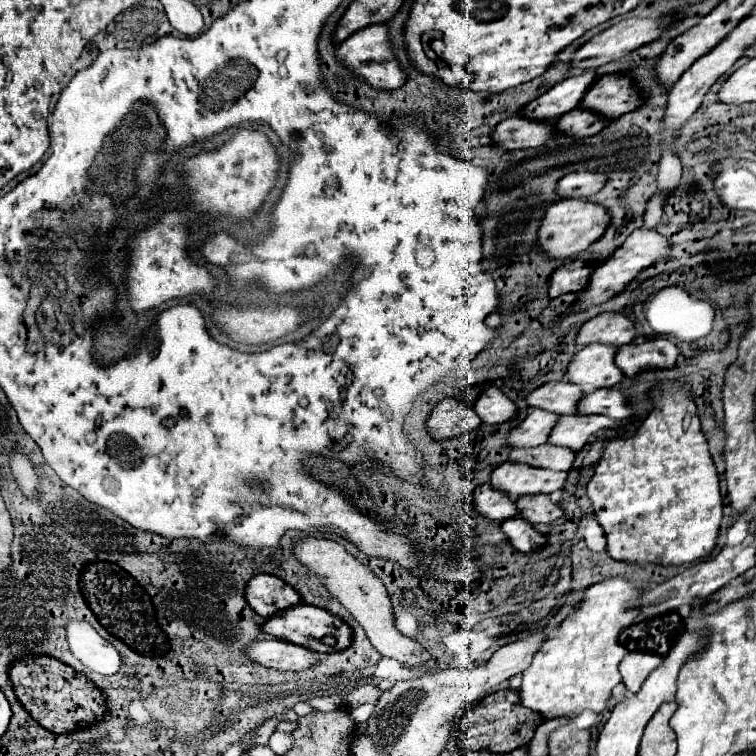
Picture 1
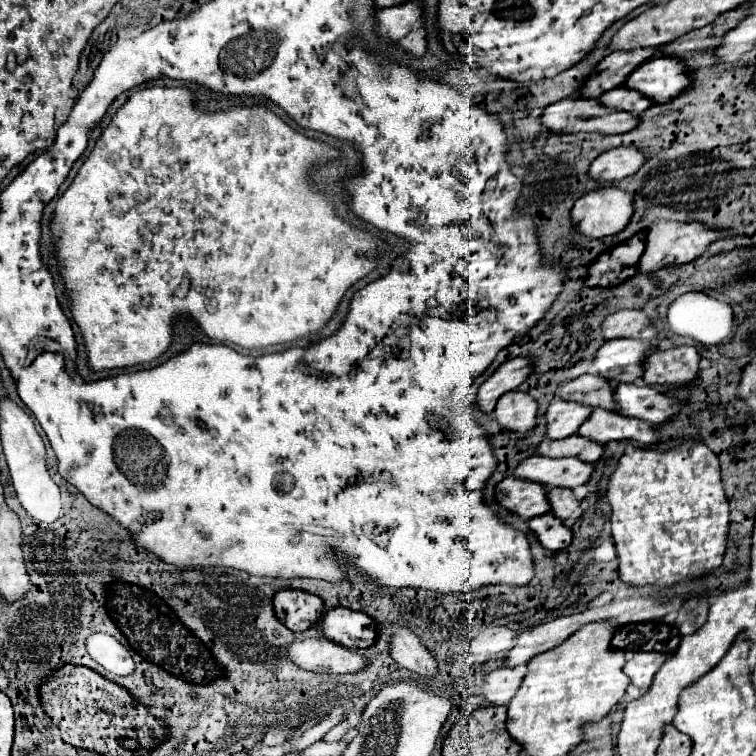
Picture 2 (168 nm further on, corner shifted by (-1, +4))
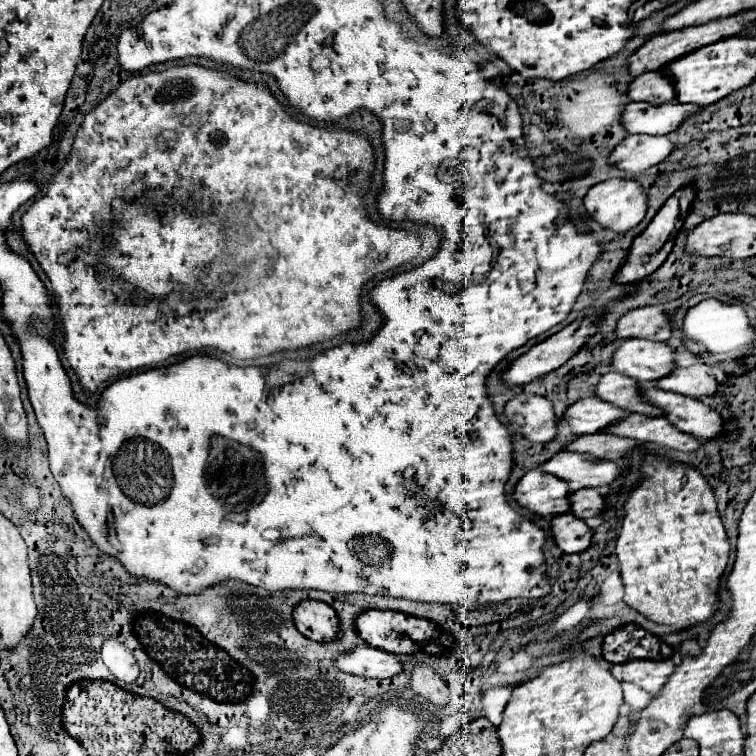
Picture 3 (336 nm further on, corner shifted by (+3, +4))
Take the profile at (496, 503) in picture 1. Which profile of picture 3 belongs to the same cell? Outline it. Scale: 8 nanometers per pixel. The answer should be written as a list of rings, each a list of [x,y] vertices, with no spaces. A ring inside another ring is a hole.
[[[530,470],[518,480],[514,500],[536,516],[556,516],[570,510],[568,492],[570,488],[564,480],[540,470]]]

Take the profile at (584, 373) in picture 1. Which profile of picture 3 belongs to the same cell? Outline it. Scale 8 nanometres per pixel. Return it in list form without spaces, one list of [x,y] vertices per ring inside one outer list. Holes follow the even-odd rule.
[[[630,338],[622,340],[614,352],[610,368],[634,378],[636,382],[650,382],[660,376],[668,376],[674,368],[674,354],[666,342]]]

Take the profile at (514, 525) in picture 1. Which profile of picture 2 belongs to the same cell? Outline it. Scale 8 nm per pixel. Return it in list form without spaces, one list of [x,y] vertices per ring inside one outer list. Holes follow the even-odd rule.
[[[554,514],[536,516],[534,520],[528,522],[528,526],[536,532],[540,544],[552,552],[560,552],[568,548],[572,542],[572,530],[564,526],[564,522]]]

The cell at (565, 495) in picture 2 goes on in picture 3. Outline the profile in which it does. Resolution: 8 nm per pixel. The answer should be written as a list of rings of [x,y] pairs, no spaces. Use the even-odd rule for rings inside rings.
[[[574,490],[570,492],[568,500],[570,500],[570,514],[582,520],[596,516],[604,508],[604,498],[596,490]]]

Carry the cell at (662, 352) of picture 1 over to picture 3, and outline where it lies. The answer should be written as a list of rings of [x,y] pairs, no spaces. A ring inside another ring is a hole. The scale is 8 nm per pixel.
[[[694,364],[694,366],[674,366],[674,370],[656,380],[660,390],[684,394],[684,396],[712,396],[716,392],[716,378],[708,364]]]

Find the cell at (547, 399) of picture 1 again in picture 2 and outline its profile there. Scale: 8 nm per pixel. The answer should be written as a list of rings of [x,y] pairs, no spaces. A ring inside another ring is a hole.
[[[584,374],[576,380],[570,380],[566,384],[560,384],[558,388],[558,398],[564,400],[574,400],[580,404],[588,404],[594,408],[604,408],[604,410],[618,410],[616,402],[612,400],[612,384],[610,380],[604,380],[602,376],[592,376]]]

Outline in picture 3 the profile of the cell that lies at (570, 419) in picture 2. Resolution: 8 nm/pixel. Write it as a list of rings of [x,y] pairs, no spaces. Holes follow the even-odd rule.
[[[590,396],[590,398],[582,398],[582,400],[576,400],[574,404],[570,404],[564,412],[564,422],[572,428],[574,434],[594,434],[594,432],[600,432],[602,428],[606,428],[608,424],[616,422],[618,418],[624,418],[624,412],[622,408],[616,408],[608,402],[602,402],[600,398],[596,396]]]

